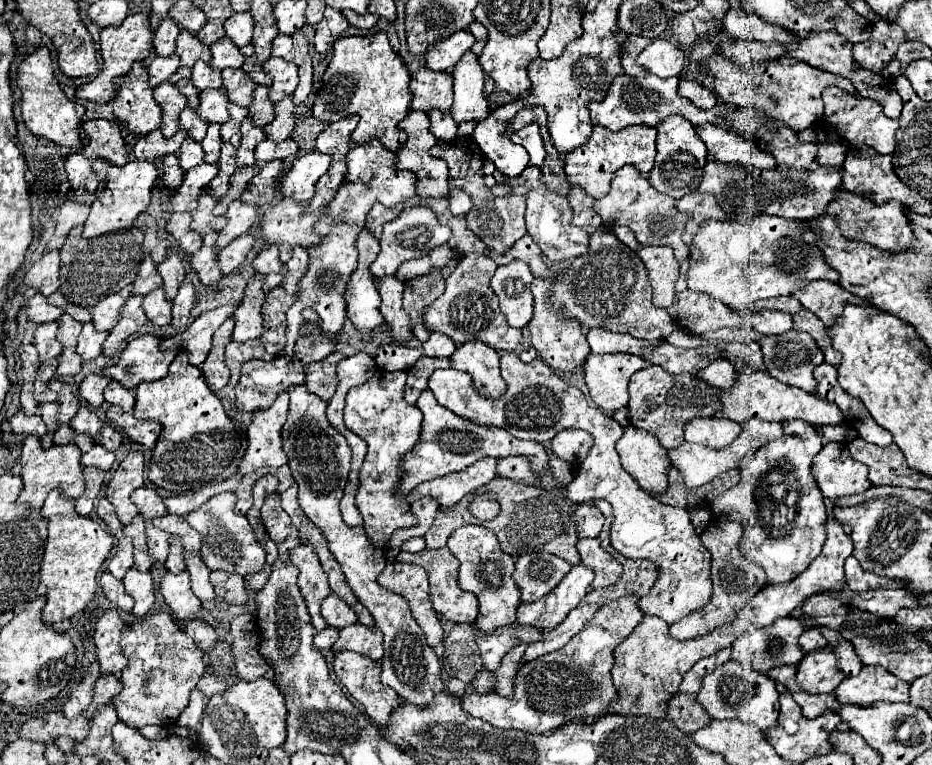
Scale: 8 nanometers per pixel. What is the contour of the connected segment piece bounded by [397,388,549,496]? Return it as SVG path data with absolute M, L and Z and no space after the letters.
M429 388L421 392L415 406L423 412L423 424L421 424L419 442L413 446L413 450L409 450L401 458L401 482L399 482L399 488L397 488L397 492L401 496L411 492L417 484L421 484L425 480L433 480L437 476L445 476L449 472L457 472L461 468L467 468L467 466L471 466L473 462L477 462L485 456L499 458L499 456L509 456L509 454L523 454L531 460L531 468L537 474L545 474L547 468L549 468L549 458L547 458L547 452L545 452L543 444L531 442L531 440L519 440L503 428L477 426L477 424L449 412L447 408L443 408L435 400L435 396Z

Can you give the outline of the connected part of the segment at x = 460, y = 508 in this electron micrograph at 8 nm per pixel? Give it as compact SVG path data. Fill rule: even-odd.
M465 496L459 504L451 506L451 508L439 508L429 532L425 534L425 542L429 550L435 548L443 548L447 544L447 538L453 534L453 530L457 530L459 526L468 524L479 524L476 518L473 518L467 510L469 502L473 496Z

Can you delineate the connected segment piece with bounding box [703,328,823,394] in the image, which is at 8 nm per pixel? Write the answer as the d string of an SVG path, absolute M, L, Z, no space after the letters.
M723 328L723 330L715 330L715 332L707 332L707 334L703 334L703 338L707 338L707 340L739 340L739 342L755 340L761 346L765 368L773 378L777 378L779 382L785 382L789 386L797 386L797 388L801 388L805 392L815 394L817 384L815 384L815 378L813 378L813 370L819 364L823 364L823 352L815 344L815 340L811 338L809 332L795 332L795 328L793 328L791 332L785 332L781 336L765 336L765 334L759 334L759 332L751 330L751 328L745 328L745 330Z

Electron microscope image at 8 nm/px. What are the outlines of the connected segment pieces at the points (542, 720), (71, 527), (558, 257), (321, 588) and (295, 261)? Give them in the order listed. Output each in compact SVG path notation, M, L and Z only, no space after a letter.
M623 596L615 602L605 604L595 614L595 618L591 622L587 622L585 628L577 636L573 636L561 650L555 650L551 654L545 654L545 656L521 666L521 670L517 672L517 678L515 678L515 696L513 698L501 698L495 692L469 694L461 700L463 710L475 718L489 722L495 728L503 728L503 730L515 728L515 730L523 730L529 734L545 734L545 732L559 728L561 724L567 724L567 722L573 722L579 718L595 720L595 718L603 716L607 712L607 706L617 700L617 692L615 692L615 686L613 686L611 674L609 674L609 670L613 666L613 650L619 642L623 642L633 632L633 628L641 622L641 618L643 618L643 612L637 606L637 596Z
M59 490L49 492L41 518L47 520L49 536L45 544L45 554L41 562L41 582L47 586L47 604L43 608L43 622L57 624L65 618L81 612L97 590L97 574L107 554L113 548L113 538L91 518L83 518L75 512L75 502L63 496Z
M527 166L521 172L521 178L527 186L531 186L531 190L527 192L527 232L541 248L541 252L551 262L561 262L585 254L589 250L589 234L583 232L583 228L571 224L573 210L569 206L569 200L565 196L549 192L541 180L541 170L535 166Z
M301 544L301 546L293 548L291 562L299 568L299 590L301 590L301 596L305 600L305 604L307 604L311 624L319 632L319 630L327 628L327 622L319 614L321 602L331 594L331 588L327 584L327 574L323 572L315 550L307 544Z
M293 248L291 258L289 258L289 262L285 264L285 268L287 268L285 278L283 278L283 282L281 282L281 288L283 288L287 294L295 294L295 292L297 292L297 282L299 282L299 278L307 272L307 266L309 266L307 250L305 250L305 248Z

